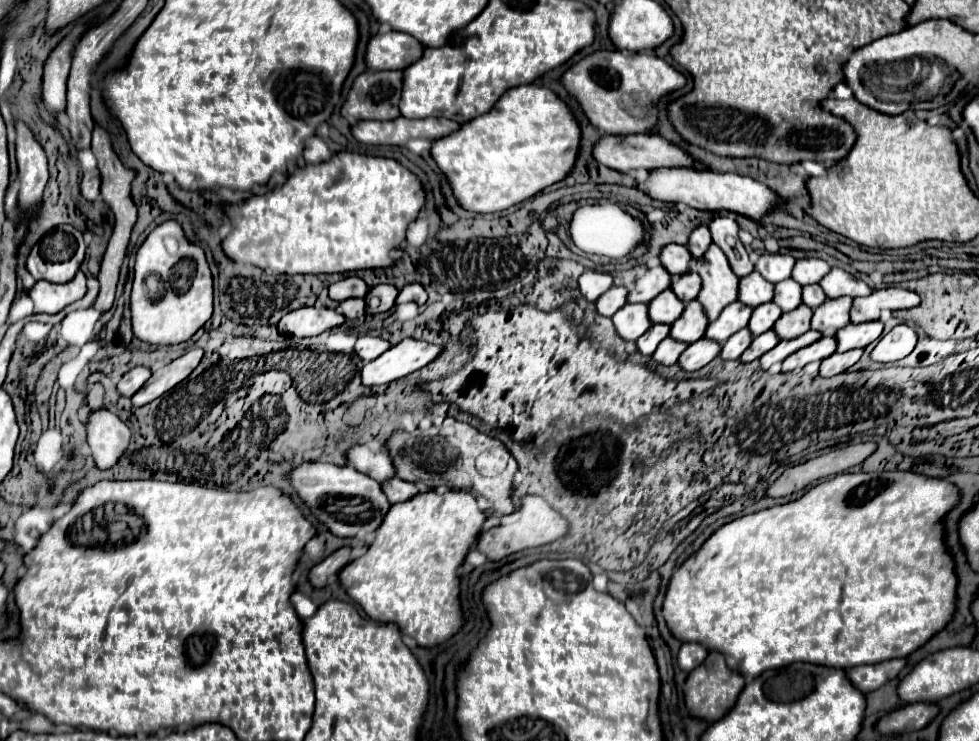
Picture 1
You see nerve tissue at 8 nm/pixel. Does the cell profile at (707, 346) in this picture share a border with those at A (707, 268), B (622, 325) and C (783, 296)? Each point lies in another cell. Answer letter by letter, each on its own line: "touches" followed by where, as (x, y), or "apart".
A: apart
B: apart
C: apart

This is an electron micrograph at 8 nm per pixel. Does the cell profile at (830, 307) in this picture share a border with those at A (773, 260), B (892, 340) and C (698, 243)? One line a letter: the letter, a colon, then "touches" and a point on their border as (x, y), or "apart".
A: apart
B: apart
C: apart

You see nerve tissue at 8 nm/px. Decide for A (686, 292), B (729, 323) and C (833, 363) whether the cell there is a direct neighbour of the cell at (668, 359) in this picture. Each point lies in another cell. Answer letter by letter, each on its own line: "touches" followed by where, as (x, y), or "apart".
A: apart
B: apart
C: apart

